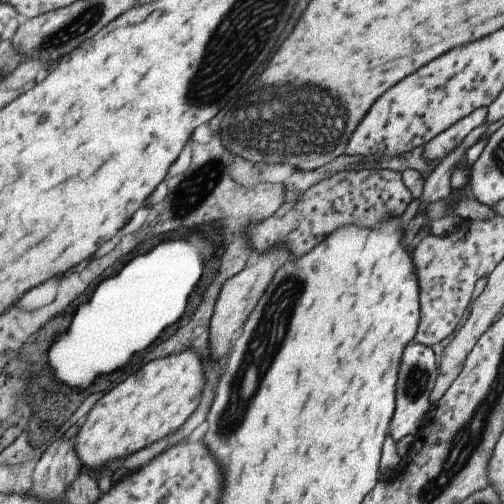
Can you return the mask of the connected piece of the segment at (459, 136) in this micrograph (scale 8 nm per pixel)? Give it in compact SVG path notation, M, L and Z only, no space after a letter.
M478 108L424 145L424 160L436 162L450 155L476 127L486 124L488 108Z

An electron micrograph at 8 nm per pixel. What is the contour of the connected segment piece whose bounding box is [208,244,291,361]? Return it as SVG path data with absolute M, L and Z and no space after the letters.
M284 244L262 252L258 261L251 267L244 268L238 275L232 276L222 284L222 290L218 296L216 306L211 318L211 334L208 334L210 342L210 354L212 361L225 361L232 351L232 338L236 330L242 328L242 324L247 322L250 314L256 309L260 298L265 294L268 284L272 282L274 274L290 259L291 253Z

